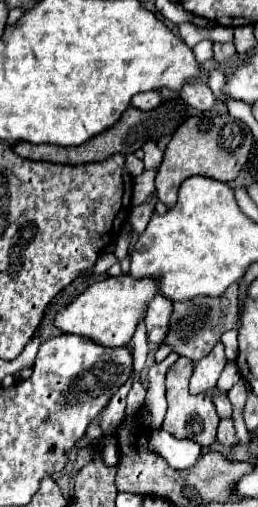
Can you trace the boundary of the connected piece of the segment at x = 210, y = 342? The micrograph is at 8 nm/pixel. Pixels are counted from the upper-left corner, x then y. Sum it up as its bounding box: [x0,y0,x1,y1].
[163,284,239,362]

